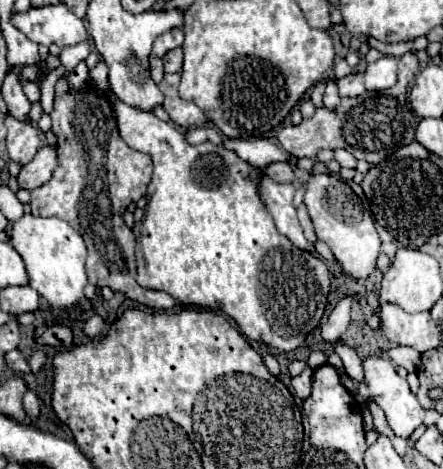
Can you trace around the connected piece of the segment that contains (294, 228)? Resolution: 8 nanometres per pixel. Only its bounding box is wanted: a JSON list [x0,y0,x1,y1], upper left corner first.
[260,169,314,251]

